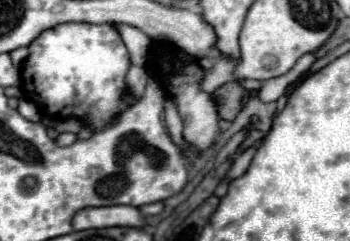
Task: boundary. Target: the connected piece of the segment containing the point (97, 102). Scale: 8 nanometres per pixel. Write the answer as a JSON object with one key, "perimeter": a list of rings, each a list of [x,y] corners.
{"perimeter":[[[62,23],[46,29],[30,43],[30,55],[20,71],[24,99],[42,107],[54,117],[76,117],[92,131],[106,129],[118,113],[130,105],[126,101],[126,73],[130,69],[128,51],[112,25]]]}

